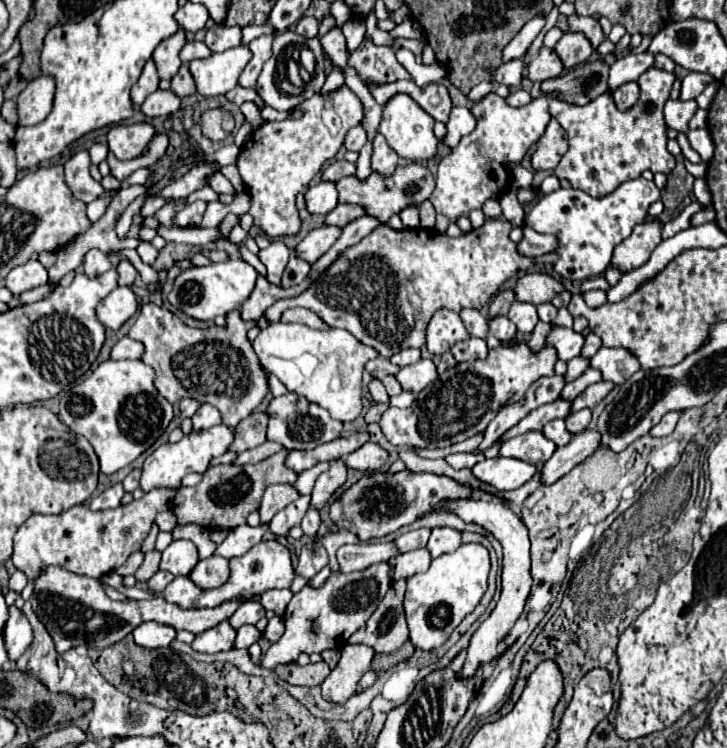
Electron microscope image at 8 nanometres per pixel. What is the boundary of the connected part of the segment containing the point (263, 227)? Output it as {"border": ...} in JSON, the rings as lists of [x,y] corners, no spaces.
{"border":[[[341,85],[333,93],[315,93],[311,99],[295,107],[291,119],[281,123],[267,121],[257,127],[251,137],[243,143],[237,169],[243,185],[251,195],[251,217],[253,225],[267,237],[297,235],[301,229],[299,209],[295,205],[297,193],[305,191],[315,173],[321,171],[325,161],[331,161],[343,145],[345,133],[359,125],[365,117],[361,99],[347,87]]]}

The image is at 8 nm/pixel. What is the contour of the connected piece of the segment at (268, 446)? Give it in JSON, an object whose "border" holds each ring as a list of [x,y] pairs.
{"border":[[[265,441],[263,445],[255,447],[255,449],[249,449],[249,451],[243,451],[237,455],[237,459],[233,463],[237,465],[245,465],[245,463],[259,463],[271,455],[275,455],[277,451],[281,451],[283,447],[279,447],[279,443],[273,443],[273,441]]]}

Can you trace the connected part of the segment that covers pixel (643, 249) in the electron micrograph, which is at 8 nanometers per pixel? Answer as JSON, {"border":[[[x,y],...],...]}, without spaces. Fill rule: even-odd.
{"border":[[[657,219],[639,223],[639,227],[635,227],[635,231],[615,247],[611,263],[621,271],[641,267],[649,259],[651,251],[661,243],[661,229],[663,227]]]}

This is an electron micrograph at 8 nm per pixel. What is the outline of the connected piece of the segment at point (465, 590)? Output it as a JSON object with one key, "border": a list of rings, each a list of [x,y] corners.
{"border":[[[465,543],[457,551],[433,559],[425,573],[417,573],[407,579],[405,615],[409,625],[409,639],[417,649],[431,651],[443,645],[453,629],[475,609],[483,593],[487,591],[489,575],[489,551],[481,543]]]}

